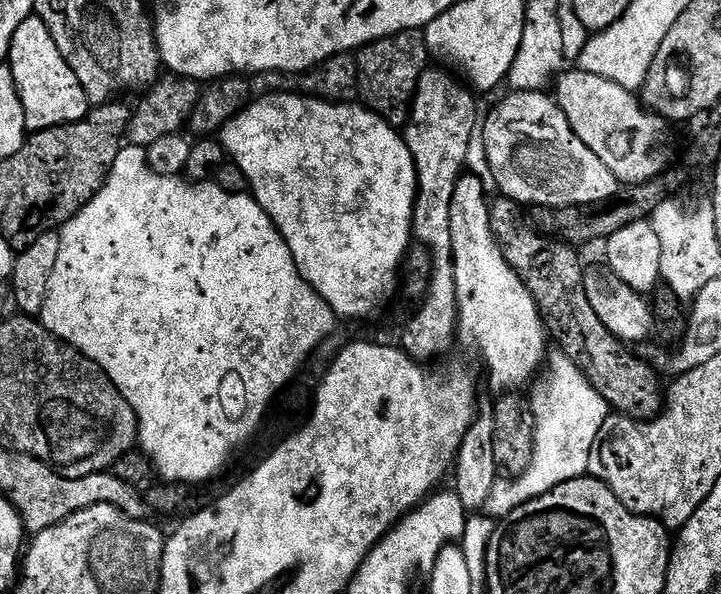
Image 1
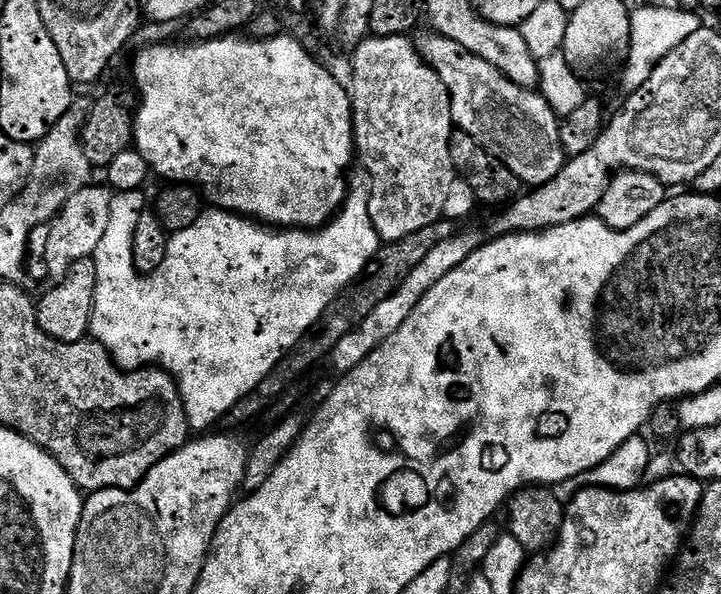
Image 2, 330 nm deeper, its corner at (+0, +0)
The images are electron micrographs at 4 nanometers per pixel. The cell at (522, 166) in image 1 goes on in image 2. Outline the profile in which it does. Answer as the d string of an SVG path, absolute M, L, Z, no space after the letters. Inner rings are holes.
M431 34L418 40L418 51L424 63L432 67L442 78L446 90L452 99L452 122L459 131L470 134L494 158L498 158L507 166L524 186L539 186L550 182L563 170L566 153L560 141L560 120L543 96L535 91L519 88L510 82L490 62L478 58L478 54L470 54L466 46L458 46L450 38L439 34Z

